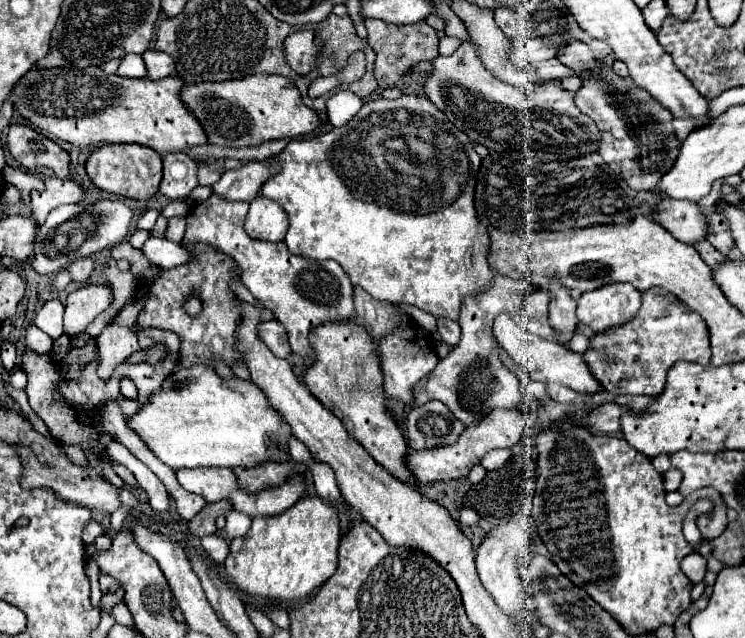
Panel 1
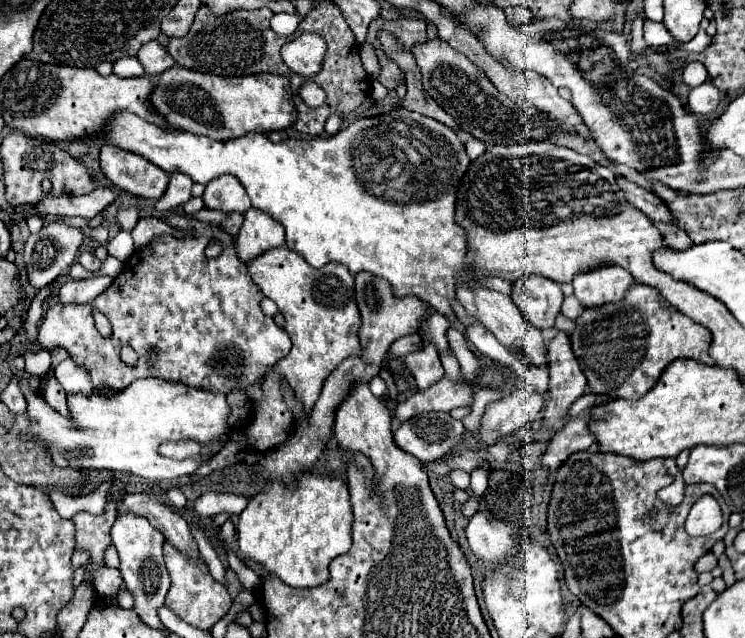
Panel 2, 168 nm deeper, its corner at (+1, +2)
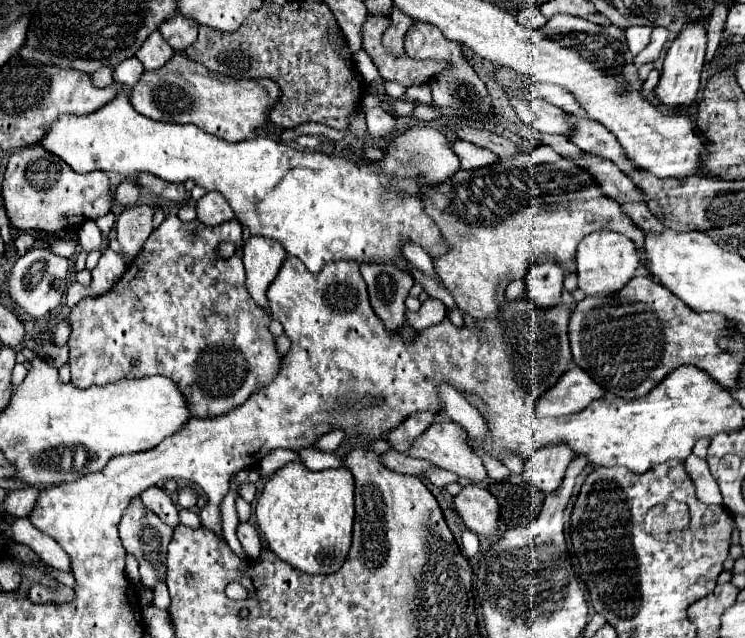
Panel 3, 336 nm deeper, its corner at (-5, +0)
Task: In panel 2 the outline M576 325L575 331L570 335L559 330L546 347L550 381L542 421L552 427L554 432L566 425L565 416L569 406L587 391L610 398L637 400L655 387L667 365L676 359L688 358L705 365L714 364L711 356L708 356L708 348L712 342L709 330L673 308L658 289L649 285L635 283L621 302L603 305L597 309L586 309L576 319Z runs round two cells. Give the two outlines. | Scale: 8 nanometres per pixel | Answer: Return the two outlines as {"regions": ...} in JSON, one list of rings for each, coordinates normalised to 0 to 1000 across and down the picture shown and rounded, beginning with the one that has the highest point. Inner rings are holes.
{"regions":[[[[852,444],[834,473],[809,478],[801,484],[787,484],[773,500],[773,509],[772,519],[765,524],[766,542],[789,597],[788,613],[797,618],[855,627],[879,607],[895,572],[907,563],[923,561],[946,572],[958,571],[954,558],[950,558],[950,545],[956,536],[952,517],[903,483],[883,453],[871,447]]],[[[749,519],[748,525],[740,531],[740,538],[733,544],[734,561],[737,564],[738,597],[736,603],[736,621],[733,622],[732,644],[729,646],[729,663],[741,669],[744,677],[754,672],[760,666],[758,652],[762,647],[764,636],[780,619],[788,614],[788,594],[780,580],[780,574],[772,561],[766,542],[765,525],[758,519]]]]}

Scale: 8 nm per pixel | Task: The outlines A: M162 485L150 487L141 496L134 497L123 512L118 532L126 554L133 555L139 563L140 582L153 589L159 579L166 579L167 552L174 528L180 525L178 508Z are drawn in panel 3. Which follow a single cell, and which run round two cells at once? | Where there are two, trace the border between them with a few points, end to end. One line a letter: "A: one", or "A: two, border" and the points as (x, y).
A: two, border (141, 496), (142, 503), (173, 528)

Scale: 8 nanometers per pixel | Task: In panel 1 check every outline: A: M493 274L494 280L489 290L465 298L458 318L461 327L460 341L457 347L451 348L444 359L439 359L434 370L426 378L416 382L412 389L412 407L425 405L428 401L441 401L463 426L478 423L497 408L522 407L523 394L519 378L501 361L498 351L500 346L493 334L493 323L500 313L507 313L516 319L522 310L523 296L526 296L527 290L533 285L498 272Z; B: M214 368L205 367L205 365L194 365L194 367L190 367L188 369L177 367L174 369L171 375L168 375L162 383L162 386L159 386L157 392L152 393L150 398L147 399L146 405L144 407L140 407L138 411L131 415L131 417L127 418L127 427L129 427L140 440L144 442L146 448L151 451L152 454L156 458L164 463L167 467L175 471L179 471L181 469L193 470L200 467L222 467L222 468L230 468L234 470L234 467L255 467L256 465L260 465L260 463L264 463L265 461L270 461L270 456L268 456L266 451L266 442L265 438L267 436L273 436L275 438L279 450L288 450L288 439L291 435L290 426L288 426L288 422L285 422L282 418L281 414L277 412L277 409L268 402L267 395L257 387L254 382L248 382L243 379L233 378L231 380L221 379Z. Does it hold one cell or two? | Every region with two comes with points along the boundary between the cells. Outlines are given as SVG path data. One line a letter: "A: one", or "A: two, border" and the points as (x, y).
A: one
B: one

